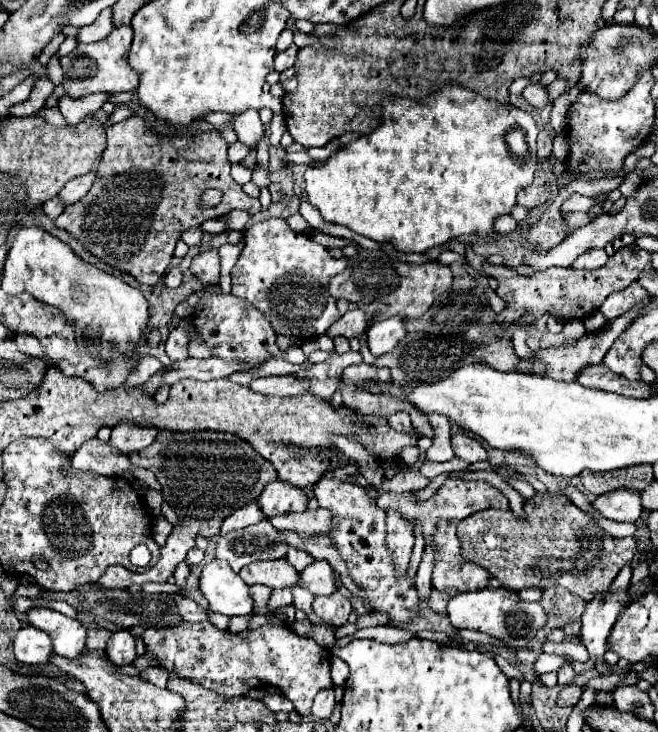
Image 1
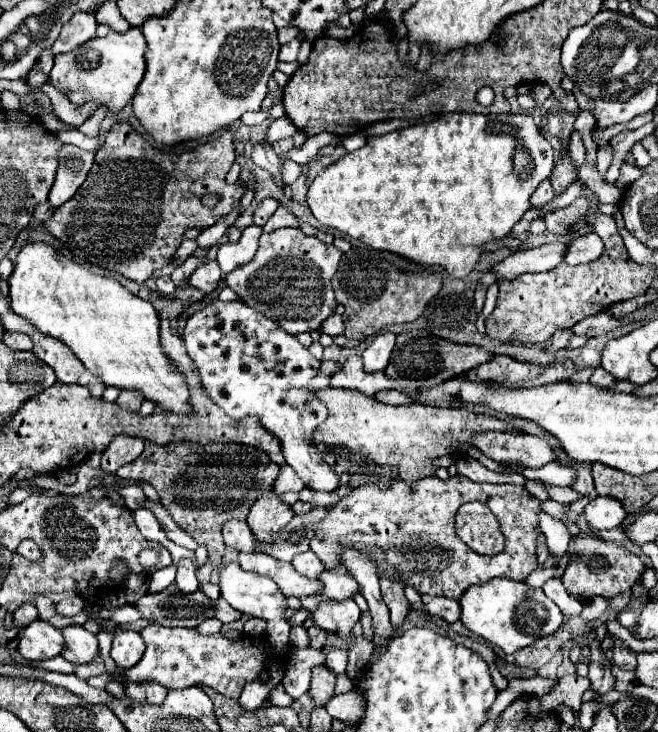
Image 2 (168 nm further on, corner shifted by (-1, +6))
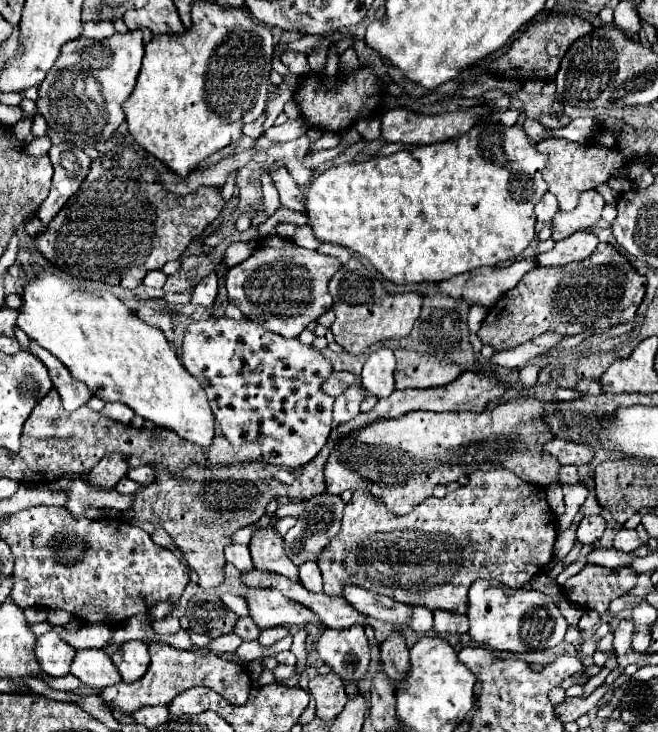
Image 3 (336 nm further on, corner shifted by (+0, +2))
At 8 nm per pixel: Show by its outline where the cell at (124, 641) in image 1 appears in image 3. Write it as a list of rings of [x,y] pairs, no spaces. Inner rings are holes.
[[[126,641],[120,645],[118,651],[110,655],[112,663],[116,665],[118,673],[122,675],[122,681],[136,681],[140,679],[150,663],[148,645],[144,641]]]

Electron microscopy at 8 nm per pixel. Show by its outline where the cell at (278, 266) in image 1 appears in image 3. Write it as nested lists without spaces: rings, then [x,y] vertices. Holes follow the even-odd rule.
[[[270,235],[260,241],[252,257],[228,269],[228,299],[248,319],[264,325],[266,329],[288,339],[298,337],[312,321],[318,321],[320,315],[332,309],[328,281],[340,265],[342,263],[332,255],[322,255],[296,245],[292,239]]]

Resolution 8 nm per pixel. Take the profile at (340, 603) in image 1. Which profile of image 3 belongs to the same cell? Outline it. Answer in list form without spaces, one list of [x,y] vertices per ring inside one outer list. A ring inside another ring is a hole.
[[[352,625],[348,629],[326,627],[316,643],[316,651],[342,681],[358,683],[370,663],[368,639],[362,625]]]

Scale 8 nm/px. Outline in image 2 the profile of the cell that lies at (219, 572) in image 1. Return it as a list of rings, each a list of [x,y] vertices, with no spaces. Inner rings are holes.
[[[237,563],[225,565],[221,571],[221,597],[237,611],[265,621],[279,621],[287,611],[287,597],[269,577],[243,571]]]

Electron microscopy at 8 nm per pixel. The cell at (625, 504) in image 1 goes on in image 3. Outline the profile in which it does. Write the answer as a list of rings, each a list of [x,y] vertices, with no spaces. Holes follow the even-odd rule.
[[[590,515],[590,517],[584,517],[584,519],[580,521],[576,535],[578,535],[578,541],[580,541],[580,543],[588,545],[588,543],[598,541],[598,539],[602,537],[604,529],[606,529],[604,517],[602,517],[602,515]]]

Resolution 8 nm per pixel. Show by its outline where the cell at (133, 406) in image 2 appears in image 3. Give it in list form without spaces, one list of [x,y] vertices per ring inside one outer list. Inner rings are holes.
[[[106,403],[102,413],[114,421],[120,421],[120,423],[130,423],[134,417],[132,409],[128,409],[128,405],[122,405],[122,403]]]

